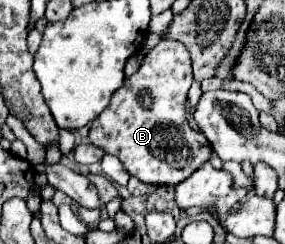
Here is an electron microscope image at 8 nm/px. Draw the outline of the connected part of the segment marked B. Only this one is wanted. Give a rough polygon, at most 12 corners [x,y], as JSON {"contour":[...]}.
{"contour":[[160,40],[90,142],[176,186],[210,158],[184,116],[192,60]]}

